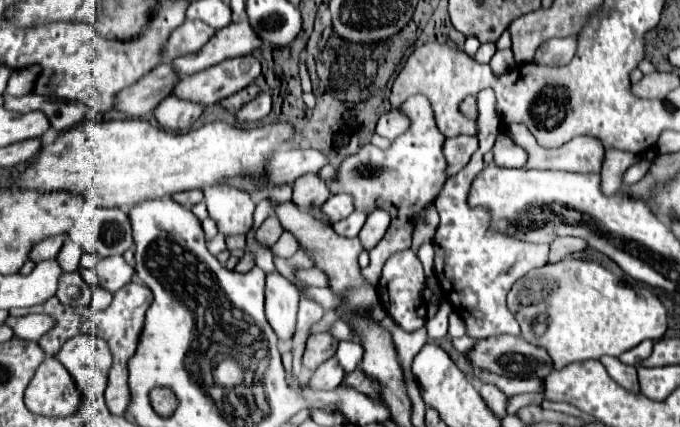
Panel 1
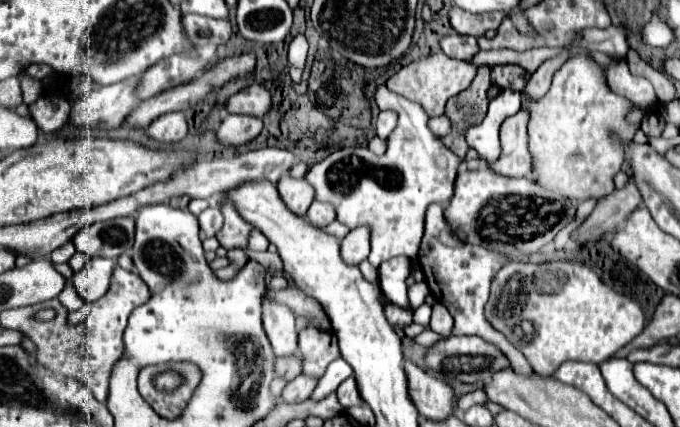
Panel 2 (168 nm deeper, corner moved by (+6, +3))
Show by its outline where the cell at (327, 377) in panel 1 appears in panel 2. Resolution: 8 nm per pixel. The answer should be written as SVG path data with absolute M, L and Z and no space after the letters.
M299 375L293 381L289 381L285 385L285 389L281 391L281 401L285 403L301 403L305 399L309 399L313 387L317 385L317 379L307 377L307 375Z

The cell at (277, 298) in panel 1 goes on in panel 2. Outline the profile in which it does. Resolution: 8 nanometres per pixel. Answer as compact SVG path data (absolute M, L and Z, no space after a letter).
M263 301L263 327L273 347L275 357L289 357L297 353L297 325L295 315L287 305Z

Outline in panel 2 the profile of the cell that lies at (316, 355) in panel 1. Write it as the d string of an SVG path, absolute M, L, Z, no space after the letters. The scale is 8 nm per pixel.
M301 357L293 359L275 359L275 377L283 377L285 381L295 379L301 373Z

